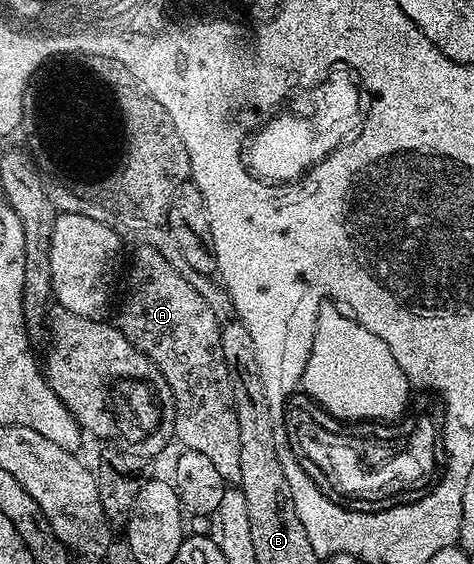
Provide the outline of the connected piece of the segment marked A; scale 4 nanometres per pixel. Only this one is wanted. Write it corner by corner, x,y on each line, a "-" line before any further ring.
157,245
139,246
134,250
116,325
137,350
158,365
164,380
168,380
174,397
174,438
182,441
185,449
208,456
227,484
237,484
240,480
240,424
236,424
228,364
224,364
224,352
220,348
222,326
205,296
159,250

